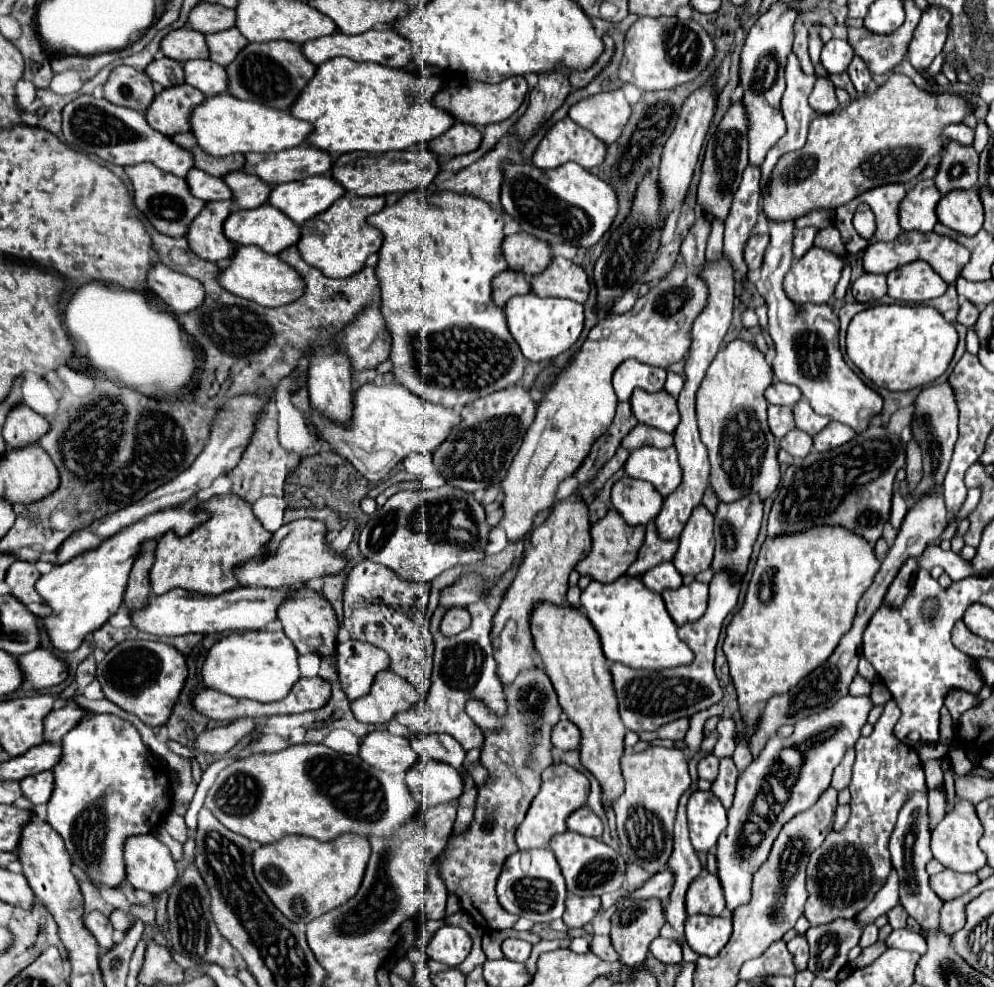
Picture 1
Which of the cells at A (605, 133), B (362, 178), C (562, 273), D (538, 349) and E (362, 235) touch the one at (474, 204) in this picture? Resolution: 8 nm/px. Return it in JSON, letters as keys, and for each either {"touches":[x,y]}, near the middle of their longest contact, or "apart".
{"A":"apart","B":{"touches":[411,191]},"C":"apart","D":{"touches":[513,337]},"E":{"touches":[376,227]}}

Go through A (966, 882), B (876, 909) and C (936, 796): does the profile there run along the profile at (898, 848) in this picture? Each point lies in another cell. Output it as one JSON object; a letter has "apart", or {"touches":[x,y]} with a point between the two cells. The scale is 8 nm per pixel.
{"A":{"touches":[934,891]},"B":{"touches":[897,884]},"C":{"touches":[929,809]}}

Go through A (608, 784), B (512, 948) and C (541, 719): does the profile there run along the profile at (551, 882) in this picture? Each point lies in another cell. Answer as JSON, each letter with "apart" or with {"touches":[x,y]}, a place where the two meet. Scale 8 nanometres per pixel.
{"A":"apart","B":"apart","C":{"touches":[495,887]}}

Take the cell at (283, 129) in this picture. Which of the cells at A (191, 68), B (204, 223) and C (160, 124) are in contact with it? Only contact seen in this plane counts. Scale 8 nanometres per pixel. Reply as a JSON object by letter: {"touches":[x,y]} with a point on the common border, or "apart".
{"A":{"touches":[216,93]},"B":"apart","C":{"touches":[190,113]}}

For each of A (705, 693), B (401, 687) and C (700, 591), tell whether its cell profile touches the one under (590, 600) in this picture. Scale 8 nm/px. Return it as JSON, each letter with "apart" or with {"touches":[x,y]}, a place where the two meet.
{"A":{"touches":[667,667]},"B":"apart","C":{"touches":[668,610]}}

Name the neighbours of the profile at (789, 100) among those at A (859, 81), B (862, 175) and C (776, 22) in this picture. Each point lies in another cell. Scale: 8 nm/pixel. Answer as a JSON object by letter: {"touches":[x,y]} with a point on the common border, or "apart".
{"A":"apart","B":{"touches":[790,151]},"C":{"touches":[780,109]}}

